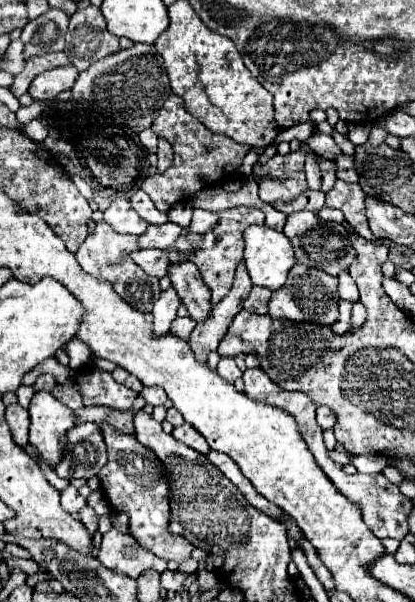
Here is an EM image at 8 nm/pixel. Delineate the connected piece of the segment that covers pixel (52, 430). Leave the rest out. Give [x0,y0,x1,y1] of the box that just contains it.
[29,392,75,470]

